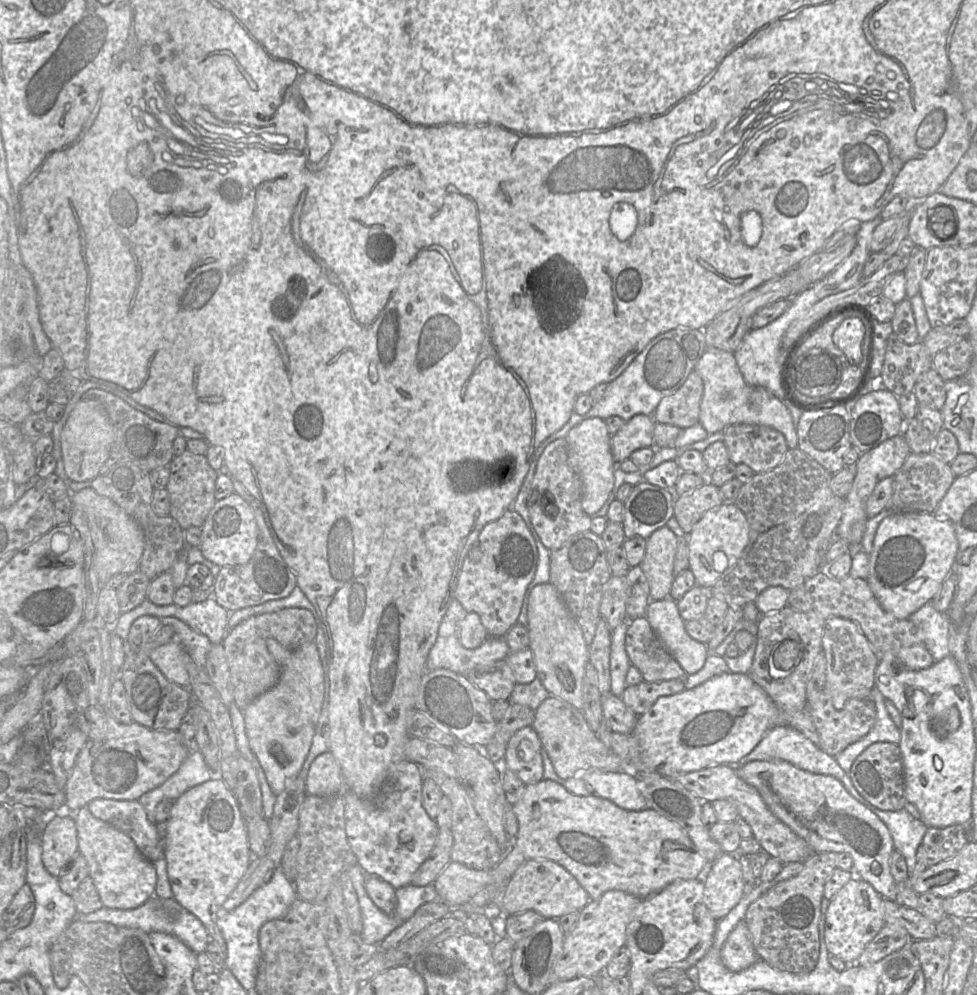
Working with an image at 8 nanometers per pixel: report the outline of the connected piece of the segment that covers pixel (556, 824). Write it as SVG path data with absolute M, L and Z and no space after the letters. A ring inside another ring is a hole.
M544 778L538 783L525 785L523 788L519 789L516 794L510 794L509 802L512 803L513 811L518 820L518 833L513 841L513 845L510 851L504 854L501 861L496 866L488 870L476 870L467 867L462 863L451 861L433 882L433 886L438 895L438 900L444 902L450 908L469 902L477 892L483 888L486 888L487 886L504 886L504 884L511 878L515 871L526 860L529 859L548 859L557 862L577 879L579 884L587 891L591 900L600 898L605 892L609 890L620 890L640 899L645 899L657 891L665 888L667 885L680 879L698 879L704 883L704 880L712 864L708 863L707 860L698 852L690 838L677 823L667 819L652 809L642 811L628 811L620 808L607 799L595 796L574 795L570 793L563 785L553 780Z

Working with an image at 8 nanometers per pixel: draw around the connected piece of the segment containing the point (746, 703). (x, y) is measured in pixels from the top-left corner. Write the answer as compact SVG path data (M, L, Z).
M730 671L719 674L706 680L705 682L694 688L683 690L682 692L677 694L662 696L658 698L647 712L639 715L635 728L631 733L638 742L638 755L631 756L630 764L627 764L627 766L625 766L624 770L622 771L625 771L626 773L632 773L633 775L635 775L635 777L643 773L651 772L660 772L666 777L670 777L670 775L674 773L697 771L713 765L741 765L742 759L757 746L757 744L771 729L778 726L777 714L777 706L773 703L773 701L766 694L766 692L753 681L749 674L733 673Z

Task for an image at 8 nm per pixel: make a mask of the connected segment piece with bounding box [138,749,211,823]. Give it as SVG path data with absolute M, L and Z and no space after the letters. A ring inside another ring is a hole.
M192 749L179 767L163 784L145 793L139 798L147 818L155 821L157 805L164 800L176 800L189 789L211 779L211 771L206 765L203 756L197 749Z

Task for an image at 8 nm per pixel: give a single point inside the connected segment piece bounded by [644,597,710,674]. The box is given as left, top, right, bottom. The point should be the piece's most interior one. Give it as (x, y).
(663, 615)

